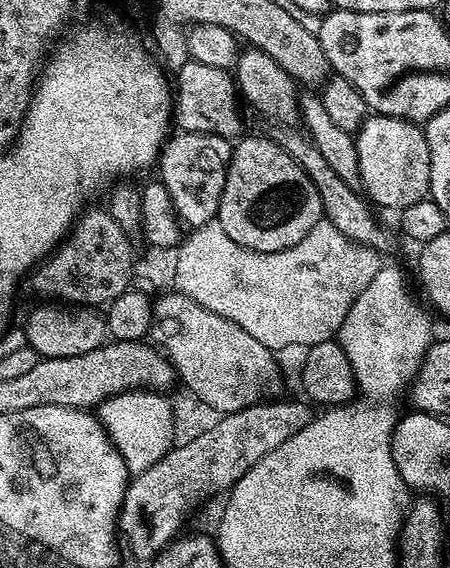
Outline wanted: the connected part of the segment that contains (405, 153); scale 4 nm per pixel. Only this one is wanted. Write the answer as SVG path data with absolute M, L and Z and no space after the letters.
M368 115L355 136L363 179L362 191L372 205L401 210L430 193L429 142L418 123L392 116Z

